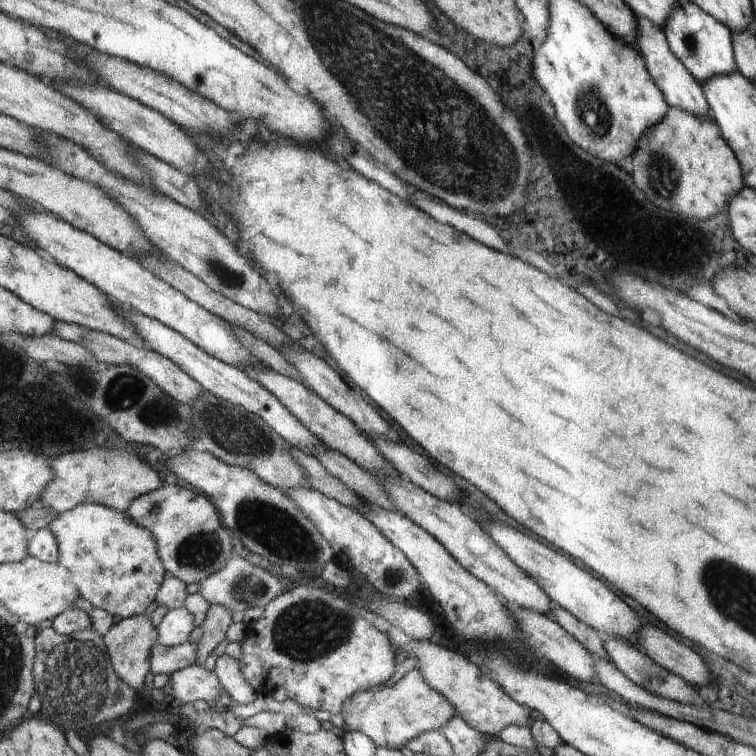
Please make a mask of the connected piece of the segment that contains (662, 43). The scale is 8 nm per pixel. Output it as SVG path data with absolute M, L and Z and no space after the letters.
M644 17L637 19L637 47L644 57L645 64L652 78L656 81L670 107L684 109L699 117L708 117L712 120L712 109L709 107L708 98L705 96L704 87L691 75L689 69L676 56L669 47L669 41L664 29L655 25L651 20Z

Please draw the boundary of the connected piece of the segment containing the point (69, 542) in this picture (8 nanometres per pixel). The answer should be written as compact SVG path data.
M84 503L80 507L59 514L50 528L60 536L61 559L74 575L82 597L94 606L106 609L124 619L146 614L165 586L170 572L161 557L157 536L130 514L100 503Z

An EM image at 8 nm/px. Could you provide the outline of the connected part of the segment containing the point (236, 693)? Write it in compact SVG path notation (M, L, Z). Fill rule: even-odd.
M228 654L219 656L213 671L222 683L231 700L237 704L246 704L257 698L254 687L247 683L246 677L242 674L238 660Z

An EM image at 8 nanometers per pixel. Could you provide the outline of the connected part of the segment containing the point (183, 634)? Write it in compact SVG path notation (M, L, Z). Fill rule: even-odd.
M182 606L168 612L166 618L159 624L161 632L160 643L169 647L177 647L188 641L190 632L194 630L192 614Z

